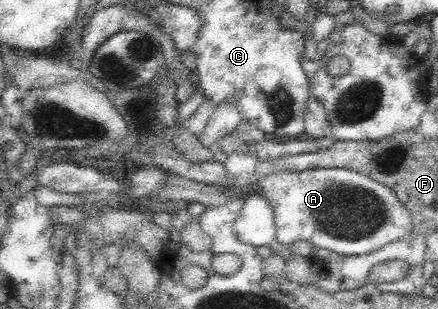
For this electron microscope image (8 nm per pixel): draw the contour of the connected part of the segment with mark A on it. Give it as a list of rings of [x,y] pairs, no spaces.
[[[344,168],[272,170],[254,188],[273,208],[275,239],[288,248],[299,240],[344,257],[378,251],[413,231],[411,215],[387,185]]]

